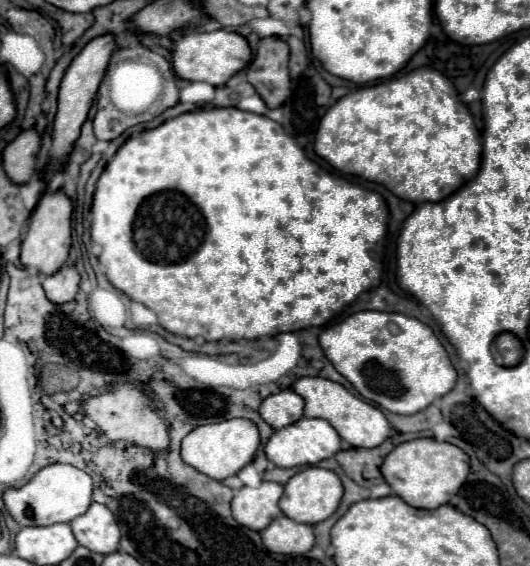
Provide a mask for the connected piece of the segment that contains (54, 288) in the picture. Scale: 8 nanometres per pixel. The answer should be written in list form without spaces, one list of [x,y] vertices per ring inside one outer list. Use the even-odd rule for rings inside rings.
[[[61,266],[57,274],[51,274],[43,280],[45,294],[55,304],[65,304],[75,298],[79,288],[79,272],[73,266]]]

